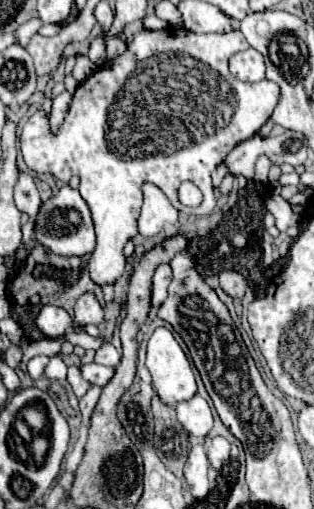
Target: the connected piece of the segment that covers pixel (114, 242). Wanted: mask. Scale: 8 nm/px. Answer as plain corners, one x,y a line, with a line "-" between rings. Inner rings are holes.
185,28
135,32
121,56
109,60
105,66
99,66
77,86
57,136
49,132
43,110
33,114
23,126
21,152
31,170
39,174
53,174
61,182
69,182
71,176
79,176
81,180
79,192
91,210
97,234
97,248
89,260
89,272
95,284
113,284
125,272
123,246
137,234
137,218
143,204
141,188
145,182
163,190
163,194
179,212
193,216
205,216
213,212
215,194
211,172
239,142
259,132
259,128
269,120
269,114
277,106
279,98
277,86
273,86
269,80
249,84
229,74
229,58
245,48
245,36
239,30
233,34
195,34
-
185,180
191,180
203,192
203,204
199,208
181,206
177,188

